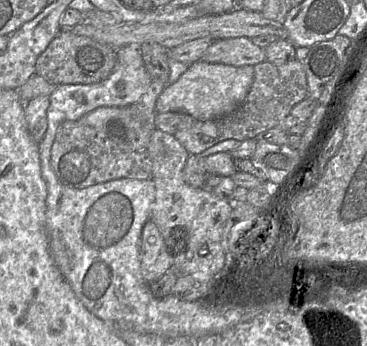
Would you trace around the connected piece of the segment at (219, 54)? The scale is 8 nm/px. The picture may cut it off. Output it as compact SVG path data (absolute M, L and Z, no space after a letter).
M236 37L214 41L200 60L234 67L255 66L266 61L266 54L265 49L253 44L251 39Z

